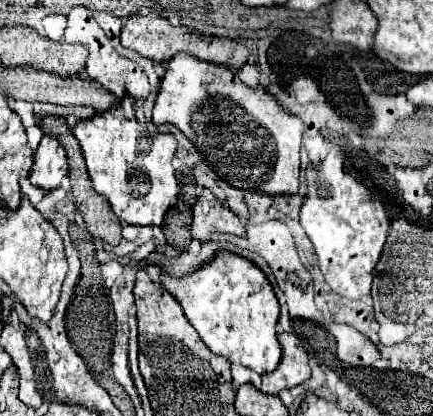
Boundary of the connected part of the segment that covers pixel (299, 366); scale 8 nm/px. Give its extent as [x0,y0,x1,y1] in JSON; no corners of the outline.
[263,333,311,395]

